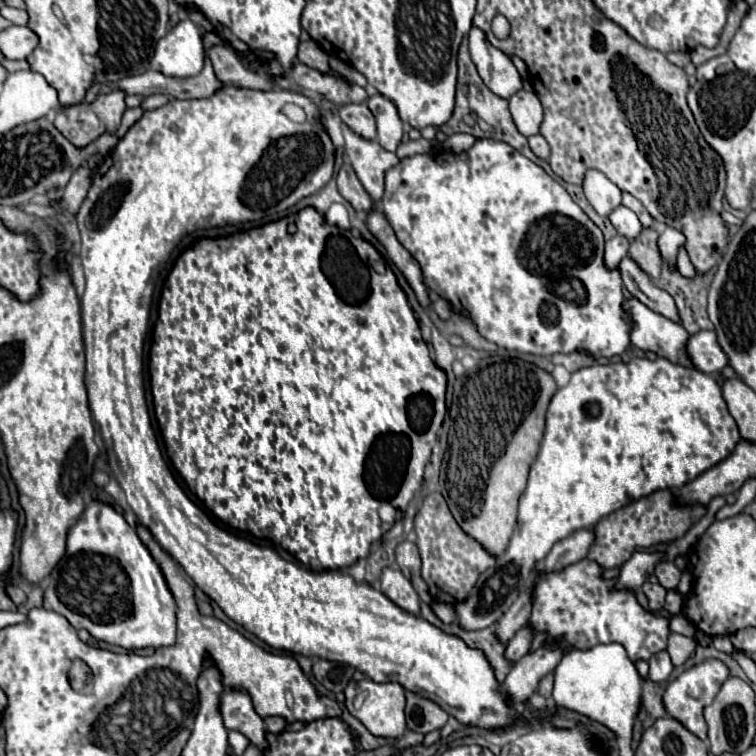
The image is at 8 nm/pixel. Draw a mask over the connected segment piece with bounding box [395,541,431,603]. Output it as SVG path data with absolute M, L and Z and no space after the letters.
M401 541L401 543L397 545L395 553L397 553L397 565L399 565L401 573L413 583L415 589L417 589L417 583L421 585L423 595L425 595L425 597L421 597L421 601L431 603L431 597L427 597L427 585L423 583L423 579L421 579L421 575L419 575L419 571L421 571L421 557L419 557L417 545L411 543L411 541Z

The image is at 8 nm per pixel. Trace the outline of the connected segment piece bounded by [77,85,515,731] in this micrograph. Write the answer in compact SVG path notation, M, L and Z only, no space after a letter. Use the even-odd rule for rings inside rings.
M223 85L221 89L217 89L211 97L207 99L191 99L191 101L181 101L181 99L171 99L169 103L165 103L163 107L145 111L143 117L127 131L127 135L117 143L117 147L105 157L103 165L99 165L93 171L93 181L89 187L89 193L77 213L77 225L81 231L81 263L83 263L83 271L85 271L85 293L81 299L81 315L83 315L83 339L85 339L85 355L87 355L87 373L85 373L85 385L87 385L87 393L89 393L89 407L93 411L93 419L99 425L99 433L101 439L105 443L105 449L109 453L109 467L113 477L117 479L117 483L121 485L121 489L125 491L127 503L131 505L131 509L135 511L137 519L141 525L145 525L153 537L159 541L159 545L183 567L183 571L195 581L195 585L209 595L223 611L225 615L229 615L235 623L243 625L249 633L257 635L261 641L265 641L267 645L271 645L273 649L283 649L283 651L291 651L297 655L305 655L305 657L321 657L321 659L329 659L329 661L337 661L337 663L345 663L351 665L359 671L363 671L365 675L369 675L373 681L377 683L385 683L385 681L395 681L399 675L399 683L413 691L419 693L421 697L427 697L431 701L435 701L441 709L445 709L449 715L453 715L457 721L465 723L465 725L477 725L477 727L485 727L485 729L509 729L515 717L509 717L509 705L505 703L505 695L501 695L501 691L497 689L497 681L493 675L493 669L489 667L487 659L483 657L483 653L479 653L477 649L469 649L459 637L453 635L445 635L441 629L433 627L431 623L427 623L423 617L415 617L405 613L403 609L399 609L391 599L385 599L385 595L377 589L373 589L367 583L355 583L353 577L345 571L305 571L289 561L285 561L283 557L279 557L273 549L269 547L261 547L255 545L243 537L237 537L221 527L217 527L185 493L183 489L177 485L177 481L173 479L167 463L163 461L161 449L157 445L157 437L151 431L151 419L149 419L149 411L147 411L147 403L145 403L145 389L143 389L143 341L145 341L145 333L149 327L149 313L151 313L151 299L153 299L153 289L155 289L155 281L157 275L165 269L173 249L177 247L177 243L187 235L193 233L193 229L201 229L201 227L209 227L209 225L225 225L225 223L243 223L243 221L257 221L263 219L267 215L275 215L281 213L289 207L293 207L297 201L301 201L307 195L313 195L317 191L321 191L321 187L325 187L329 183L329 179L333 177L333 165L335 165L335 145L331 141L331 137L325 133L323 125L313 121L319 115L319 107L317 103L303 95L303 93L295 93L295 91L287 91L287 89L269 89L269 91L257 91L257 89L243 89L243 87L235 87L235 85ZM287 103L295 103L299 107L305 109L307 113L307 123L293 123L285 113L283 107Z

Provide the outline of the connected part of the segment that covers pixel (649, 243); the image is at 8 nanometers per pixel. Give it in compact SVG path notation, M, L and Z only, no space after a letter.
M653 227L651 229L643 229L641 235L639 235L639 241L633 241L629 245L629 257L651 279L659 279L663 261L659 257L659 249L657 249L657 231Z

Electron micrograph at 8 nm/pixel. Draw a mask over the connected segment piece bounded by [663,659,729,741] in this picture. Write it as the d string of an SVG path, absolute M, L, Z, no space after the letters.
M709 659L709 661L703 661L699 665L693 665L691 669L683 671L675 681L671 681L667 685L665 695L663 695L663 705L665 705L667 713L671 717L675 717L679 723L683 723L701 741L707 741L707 723L703 719L703 707L705 707L705 703L709 699L703 697L703 695L717 695L719 687L723 685L723 681L727 677L729 677L729 669L721 661L717 661L717 659Z

